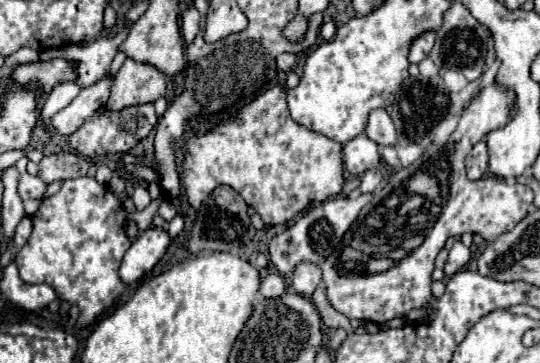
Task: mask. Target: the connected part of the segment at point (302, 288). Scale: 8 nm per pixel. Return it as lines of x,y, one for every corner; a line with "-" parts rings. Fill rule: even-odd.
304,263
296,267
296,273
292,277
292,287
296,289
296,293
310,297
316,291
320,281
322,281
322,269
318,265

